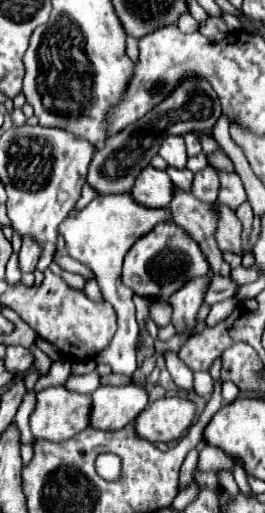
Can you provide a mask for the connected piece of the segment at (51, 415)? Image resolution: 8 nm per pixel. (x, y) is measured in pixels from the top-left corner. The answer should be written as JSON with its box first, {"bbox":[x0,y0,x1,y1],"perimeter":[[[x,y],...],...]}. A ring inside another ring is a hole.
{"bbox":[29,386,91,442],"perimeter":[[[49,386],[37,392],[37,404],[31,412],[29,426],[35,440],[49,440],[49,442],[63,442],[73,438],[79,430],[89,426],[89,412],[91,412],[91,396],[69,392],[63,386]]]}

